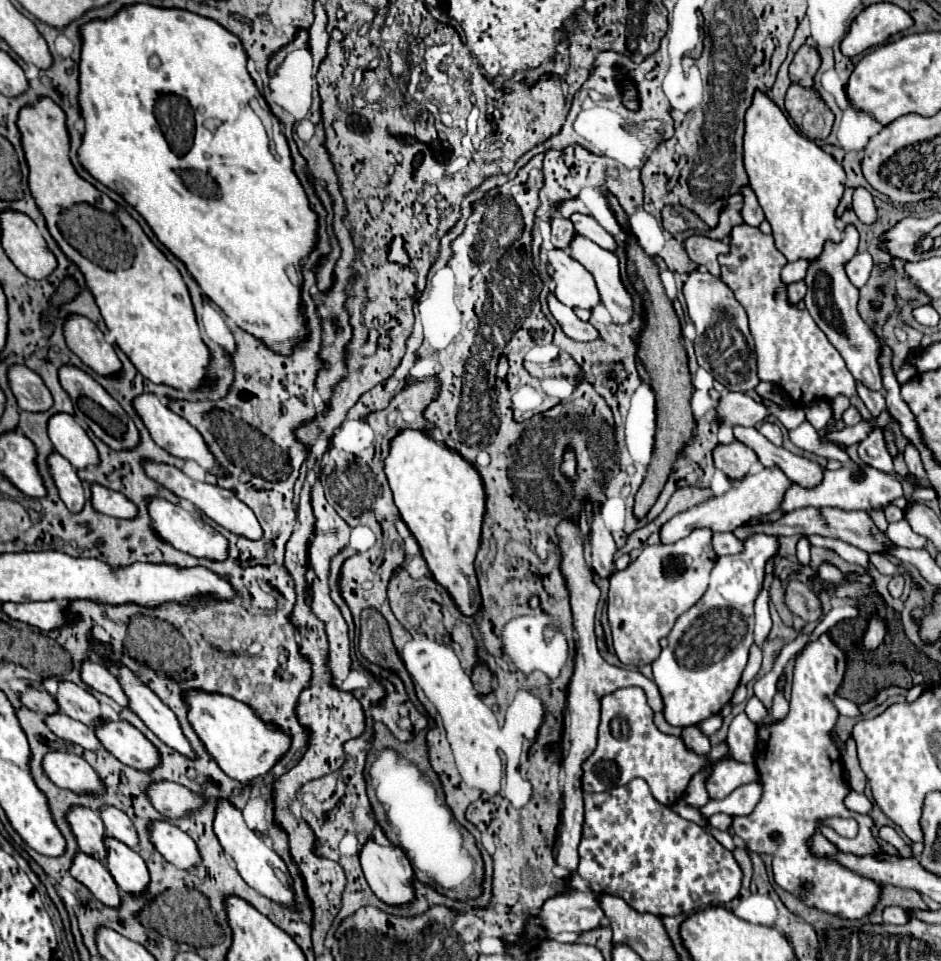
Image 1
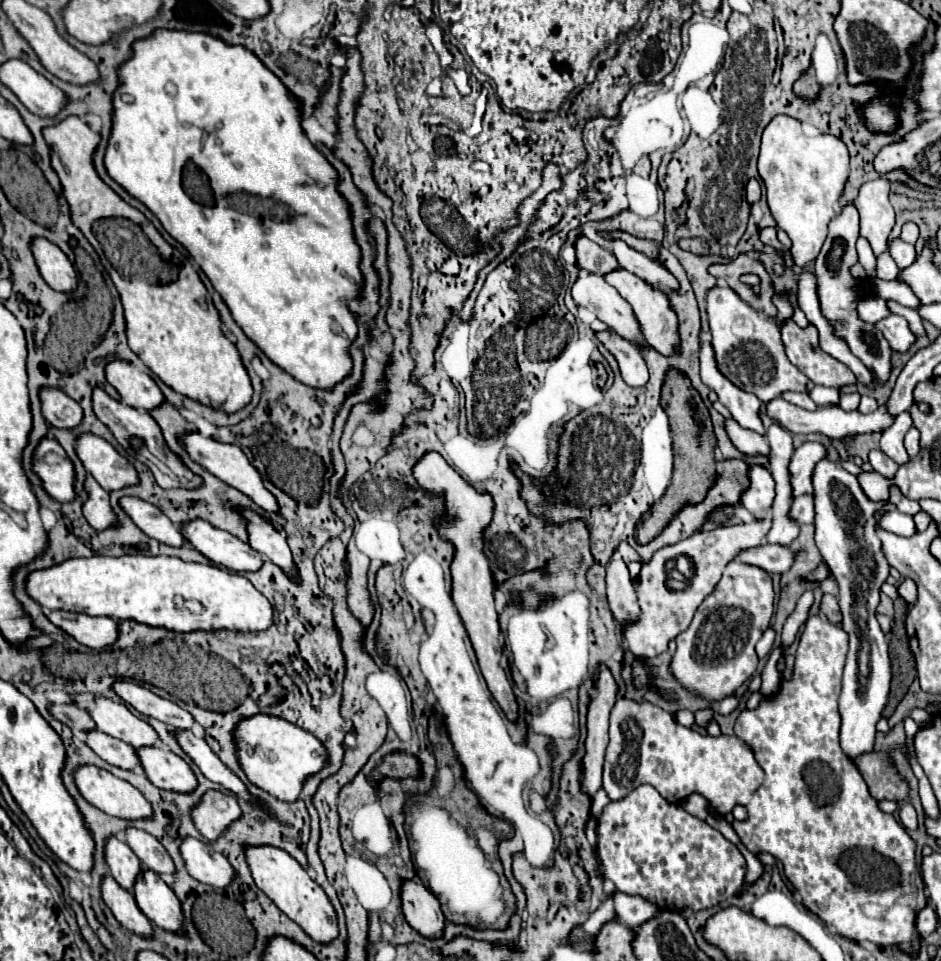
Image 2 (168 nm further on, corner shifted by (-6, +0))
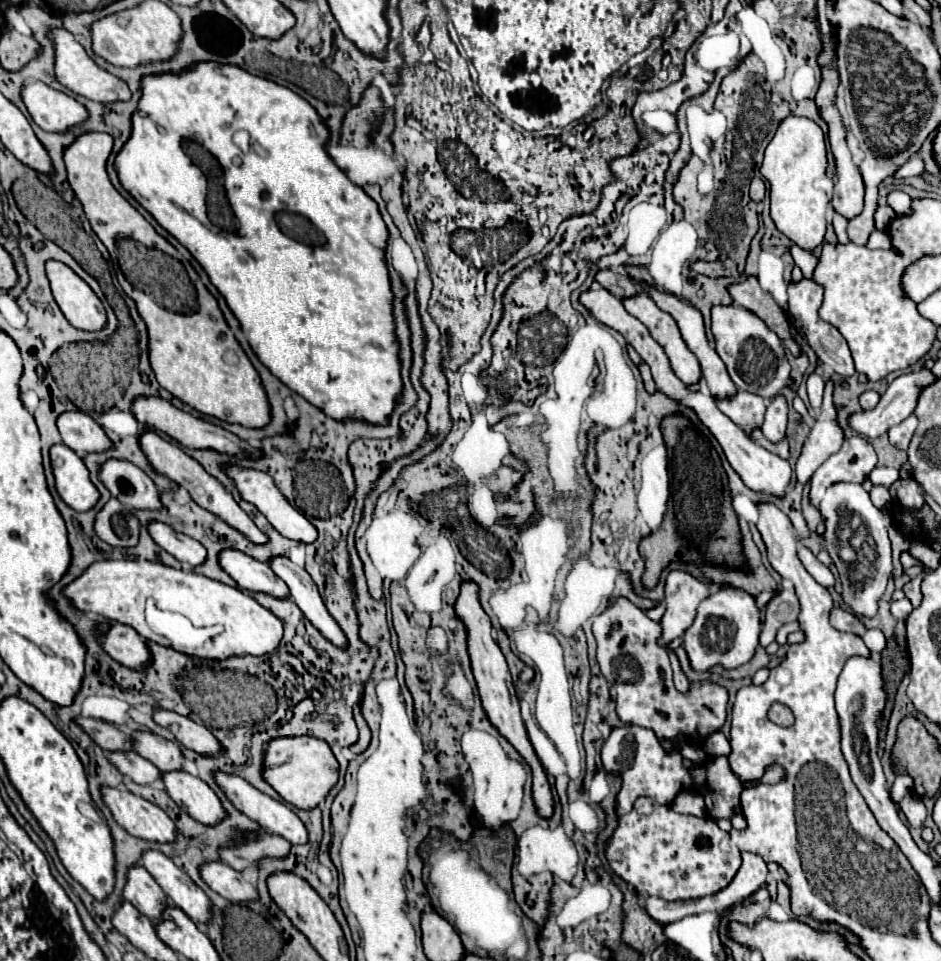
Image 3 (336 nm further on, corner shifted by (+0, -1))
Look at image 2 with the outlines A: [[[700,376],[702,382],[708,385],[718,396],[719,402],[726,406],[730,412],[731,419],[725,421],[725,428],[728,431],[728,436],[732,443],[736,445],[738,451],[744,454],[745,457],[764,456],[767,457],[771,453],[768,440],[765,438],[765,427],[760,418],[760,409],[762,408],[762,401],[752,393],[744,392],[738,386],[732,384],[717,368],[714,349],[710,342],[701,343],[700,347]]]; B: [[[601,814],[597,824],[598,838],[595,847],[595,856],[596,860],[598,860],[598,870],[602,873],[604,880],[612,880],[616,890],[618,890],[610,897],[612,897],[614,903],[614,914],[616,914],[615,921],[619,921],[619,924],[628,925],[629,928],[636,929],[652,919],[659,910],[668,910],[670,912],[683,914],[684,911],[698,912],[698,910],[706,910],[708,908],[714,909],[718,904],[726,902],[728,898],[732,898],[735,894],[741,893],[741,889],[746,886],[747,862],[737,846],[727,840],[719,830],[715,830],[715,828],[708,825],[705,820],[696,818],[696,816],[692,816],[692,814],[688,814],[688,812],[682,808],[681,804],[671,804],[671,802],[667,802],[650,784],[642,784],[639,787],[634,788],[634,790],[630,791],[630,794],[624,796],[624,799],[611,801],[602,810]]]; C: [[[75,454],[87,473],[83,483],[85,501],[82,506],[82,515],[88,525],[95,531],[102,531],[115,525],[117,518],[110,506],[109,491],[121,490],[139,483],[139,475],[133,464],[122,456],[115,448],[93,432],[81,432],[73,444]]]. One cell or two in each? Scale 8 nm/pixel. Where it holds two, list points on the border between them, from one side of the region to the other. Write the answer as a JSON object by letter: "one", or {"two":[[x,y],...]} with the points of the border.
{"A":{"two":[[730,419],[733,419],[744,428],[758,432],[764,437]]},"B":{"two":[[618,891],[624,891],[630,895],[640,895],[659,909]]},"C":{"two":[[87,473],[97,483],[108,491]]}}

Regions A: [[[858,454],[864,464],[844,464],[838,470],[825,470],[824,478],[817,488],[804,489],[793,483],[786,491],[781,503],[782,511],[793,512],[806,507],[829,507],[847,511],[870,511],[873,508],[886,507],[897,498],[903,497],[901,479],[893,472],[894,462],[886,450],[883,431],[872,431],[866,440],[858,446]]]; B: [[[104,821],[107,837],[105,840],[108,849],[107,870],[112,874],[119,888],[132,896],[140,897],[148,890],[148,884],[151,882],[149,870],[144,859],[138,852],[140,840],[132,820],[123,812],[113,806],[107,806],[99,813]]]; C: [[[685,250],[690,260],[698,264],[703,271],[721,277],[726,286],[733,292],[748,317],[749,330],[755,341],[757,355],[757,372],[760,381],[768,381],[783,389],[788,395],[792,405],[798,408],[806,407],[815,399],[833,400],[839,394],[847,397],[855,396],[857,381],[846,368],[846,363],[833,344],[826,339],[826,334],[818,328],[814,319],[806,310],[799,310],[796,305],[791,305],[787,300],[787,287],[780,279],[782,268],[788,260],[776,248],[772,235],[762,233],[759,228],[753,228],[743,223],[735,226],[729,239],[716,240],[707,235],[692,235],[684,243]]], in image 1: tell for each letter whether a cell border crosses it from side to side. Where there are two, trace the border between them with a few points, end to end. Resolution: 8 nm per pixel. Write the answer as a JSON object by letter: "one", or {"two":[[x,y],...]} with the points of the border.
{"A":{"two":[[864,464],[876,467],[880,471],[893,472]]},"B":{"two":[[107,837],[113,837],[127,847],[137,851]]},"C":{"two":[[728,240],[729,251],[717,259],[721,276]]}}

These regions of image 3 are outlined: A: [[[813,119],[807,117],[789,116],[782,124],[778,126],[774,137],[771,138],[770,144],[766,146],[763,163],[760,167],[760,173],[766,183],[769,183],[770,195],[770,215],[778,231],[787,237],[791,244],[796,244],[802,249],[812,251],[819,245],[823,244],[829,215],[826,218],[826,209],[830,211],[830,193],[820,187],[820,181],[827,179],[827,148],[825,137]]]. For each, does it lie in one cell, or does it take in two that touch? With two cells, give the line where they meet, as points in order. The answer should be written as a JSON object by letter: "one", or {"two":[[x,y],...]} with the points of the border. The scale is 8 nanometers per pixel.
{"A":"one"}

